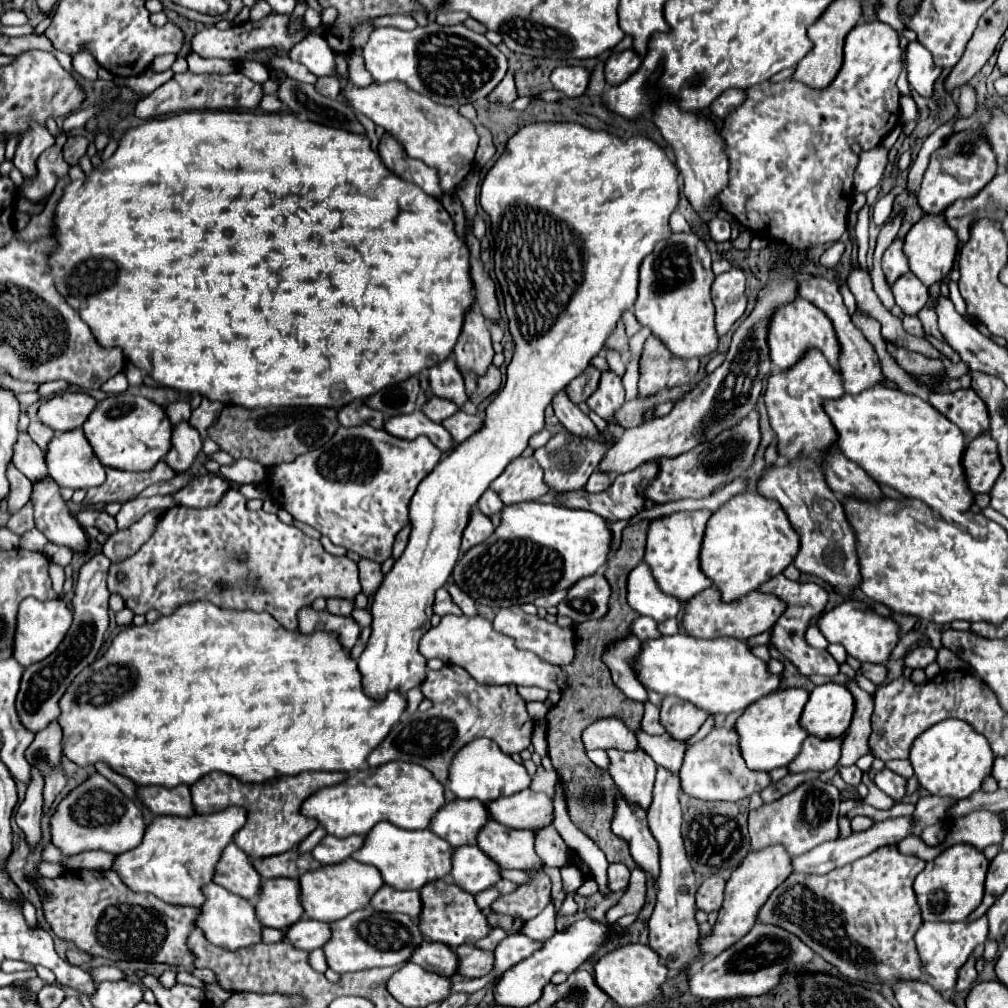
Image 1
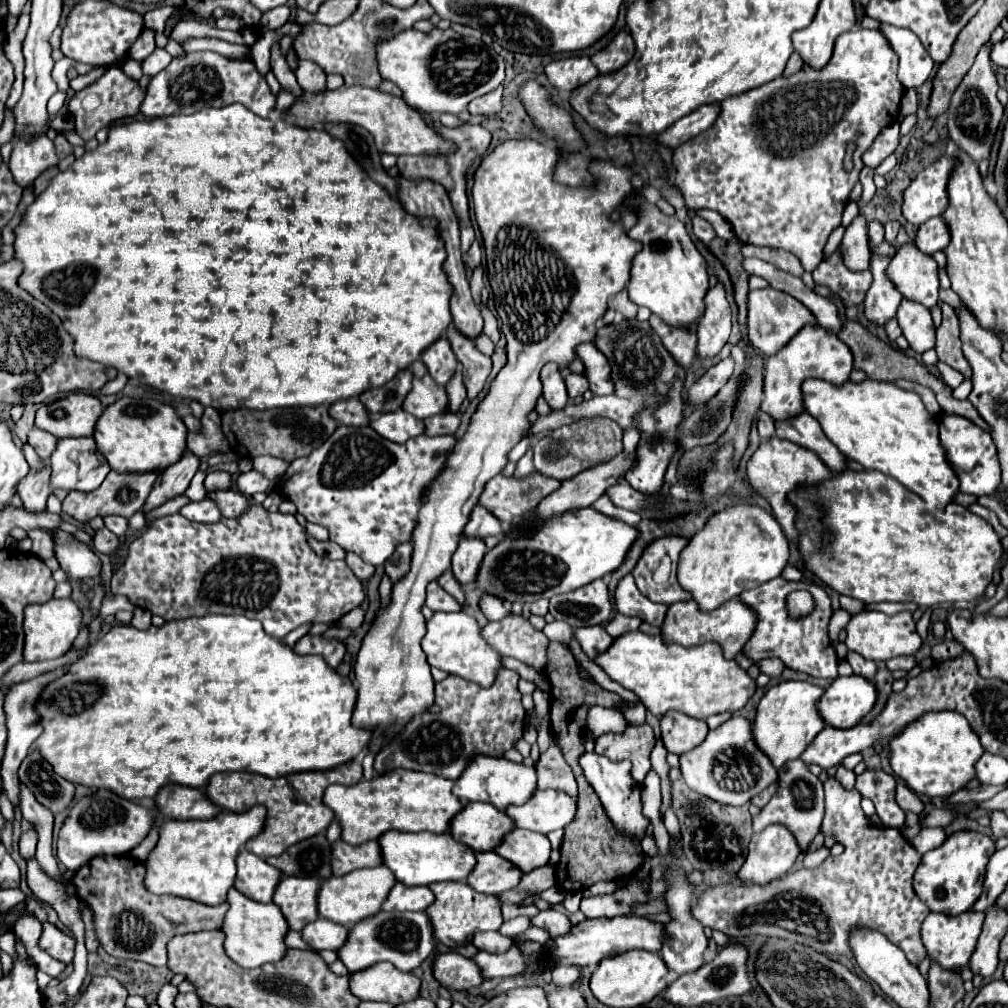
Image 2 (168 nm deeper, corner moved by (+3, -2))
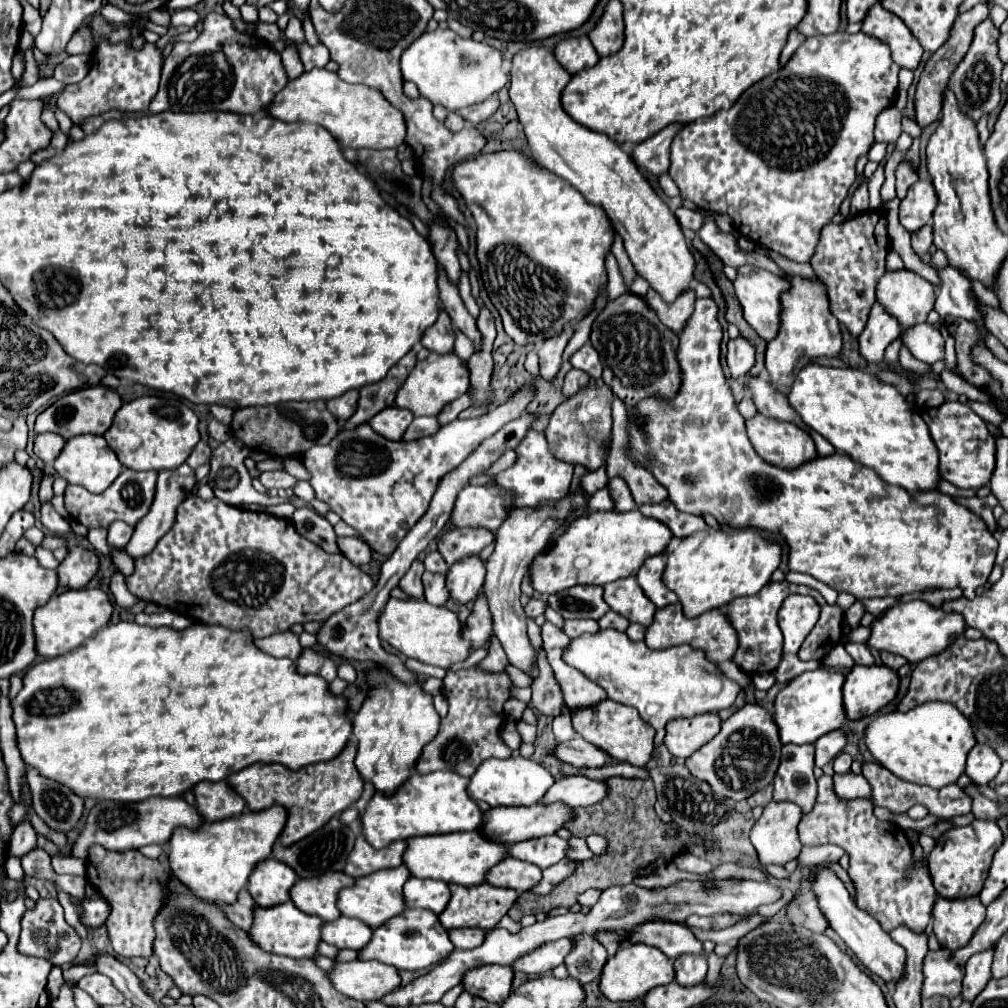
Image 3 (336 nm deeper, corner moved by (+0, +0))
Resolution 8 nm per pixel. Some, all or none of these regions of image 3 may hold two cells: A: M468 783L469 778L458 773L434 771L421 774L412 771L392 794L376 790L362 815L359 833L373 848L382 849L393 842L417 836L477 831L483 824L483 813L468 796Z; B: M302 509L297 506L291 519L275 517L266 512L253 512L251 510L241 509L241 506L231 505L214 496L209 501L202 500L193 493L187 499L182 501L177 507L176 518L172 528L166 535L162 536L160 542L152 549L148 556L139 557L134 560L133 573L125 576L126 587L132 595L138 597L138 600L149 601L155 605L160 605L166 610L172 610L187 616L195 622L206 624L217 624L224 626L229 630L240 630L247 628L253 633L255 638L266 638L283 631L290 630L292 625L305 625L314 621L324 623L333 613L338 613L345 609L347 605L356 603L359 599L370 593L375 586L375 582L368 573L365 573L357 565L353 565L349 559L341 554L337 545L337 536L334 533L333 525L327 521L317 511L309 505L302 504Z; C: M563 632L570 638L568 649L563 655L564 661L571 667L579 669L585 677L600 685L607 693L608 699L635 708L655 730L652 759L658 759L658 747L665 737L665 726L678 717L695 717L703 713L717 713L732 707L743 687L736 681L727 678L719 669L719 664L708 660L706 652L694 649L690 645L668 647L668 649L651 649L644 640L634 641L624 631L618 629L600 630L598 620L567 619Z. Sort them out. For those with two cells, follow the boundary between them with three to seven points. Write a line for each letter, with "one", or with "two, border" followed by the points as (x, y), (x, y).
A: one
B: two, border (291, 519), (291, 523), (299, 534), (328, 553), (340, 554)
C: two, border (601, 630), (595, 633), (584, 633), (570, 640)

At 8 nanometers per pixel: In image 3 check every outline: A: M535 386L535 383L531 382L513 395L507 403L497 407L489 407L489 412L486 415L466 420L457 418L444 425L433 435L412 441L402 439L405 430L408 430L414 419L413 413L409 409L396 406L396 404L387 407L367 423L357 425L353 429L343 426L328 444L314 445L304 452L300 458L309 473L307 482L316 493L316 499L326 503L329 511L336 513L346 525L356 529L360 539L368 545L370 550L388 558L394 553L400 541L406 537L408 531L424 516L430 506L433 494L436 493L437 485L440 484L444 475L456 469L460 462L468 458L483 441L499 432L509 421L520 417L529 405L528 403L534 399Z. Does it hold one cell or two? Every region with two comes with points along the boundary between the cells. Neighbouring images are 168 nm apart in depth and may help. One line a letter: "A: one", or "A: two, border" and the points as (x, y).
A: two, border (367, 423), (379, 434), (392, 440), (401, 440)

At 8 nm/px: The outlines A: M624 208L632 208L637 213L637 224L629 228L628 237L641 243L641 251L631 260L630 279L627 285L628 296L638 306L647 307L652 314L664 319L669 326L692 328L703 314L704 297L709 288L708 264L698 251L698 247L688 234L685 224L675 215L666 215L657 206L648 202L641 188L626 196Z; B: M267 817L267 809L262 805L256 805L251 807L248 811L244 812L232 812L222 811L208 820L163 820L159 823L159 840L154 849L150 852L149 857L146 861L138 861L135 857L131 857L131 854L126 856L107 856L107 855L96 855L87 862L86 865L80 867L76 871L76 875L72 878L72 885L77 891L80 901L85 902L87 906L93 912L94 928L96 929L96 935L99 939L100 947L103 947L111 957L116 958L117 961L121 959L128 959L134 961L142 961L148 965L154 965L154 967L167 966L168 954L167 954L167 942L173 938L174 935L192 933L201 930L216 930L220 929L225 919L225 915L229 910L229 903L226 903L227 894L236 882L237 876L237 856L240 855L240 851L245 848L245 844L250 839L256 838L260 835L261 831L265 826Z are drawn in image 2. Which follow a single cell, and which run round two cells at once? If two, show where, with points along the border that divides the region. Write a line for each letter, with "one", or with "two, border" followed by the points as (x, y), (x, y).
A: one
B: two, border (144, 861), (143, 882), (149, 891), (156, 894), (180, 895), (205, 904), (225, 902)

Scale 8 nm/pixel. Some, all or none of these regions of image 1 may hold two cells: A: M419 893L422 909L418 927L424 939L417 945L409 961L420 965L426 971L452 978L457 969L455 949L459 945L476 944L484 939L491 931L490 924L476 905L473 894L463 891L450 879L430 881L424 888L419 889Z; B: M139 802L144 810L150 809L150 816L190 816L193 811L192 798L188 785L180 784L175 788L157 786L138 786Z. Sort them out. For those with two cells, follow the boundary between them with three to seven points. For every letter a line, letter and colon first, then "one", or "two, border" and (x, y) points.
A: two, border (424, 939), (443, 942), (454, 950)
B: one

